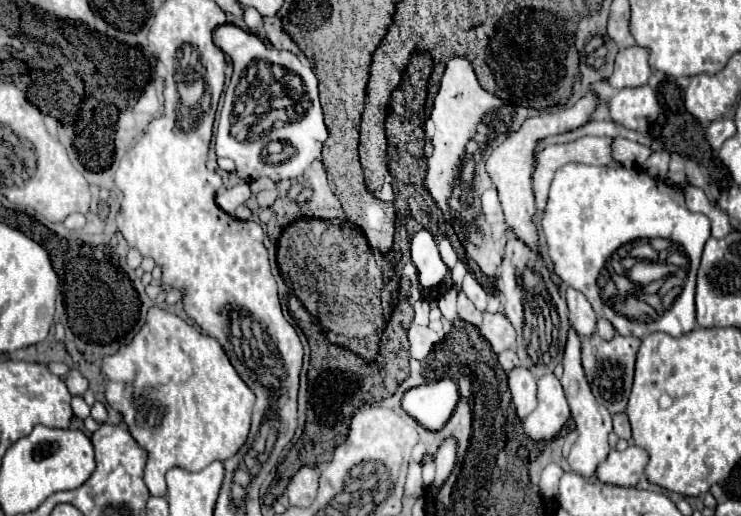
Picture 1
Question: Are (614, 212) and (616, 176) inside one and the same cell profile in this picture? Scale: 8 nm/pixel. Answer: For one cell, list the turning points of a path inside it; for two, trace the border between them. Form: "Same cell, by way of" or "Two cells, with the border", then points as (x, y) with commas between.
Same cell, by way of (616, 194)

